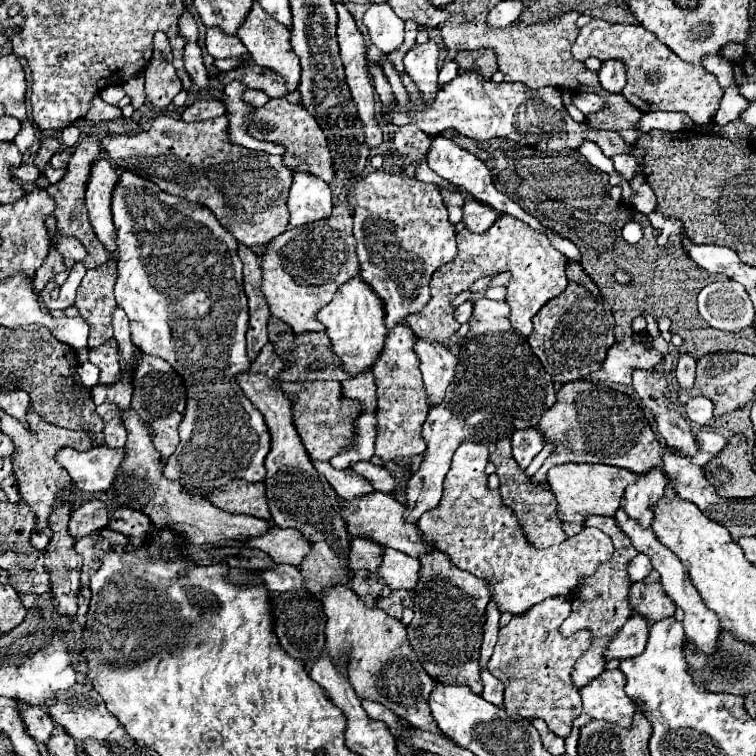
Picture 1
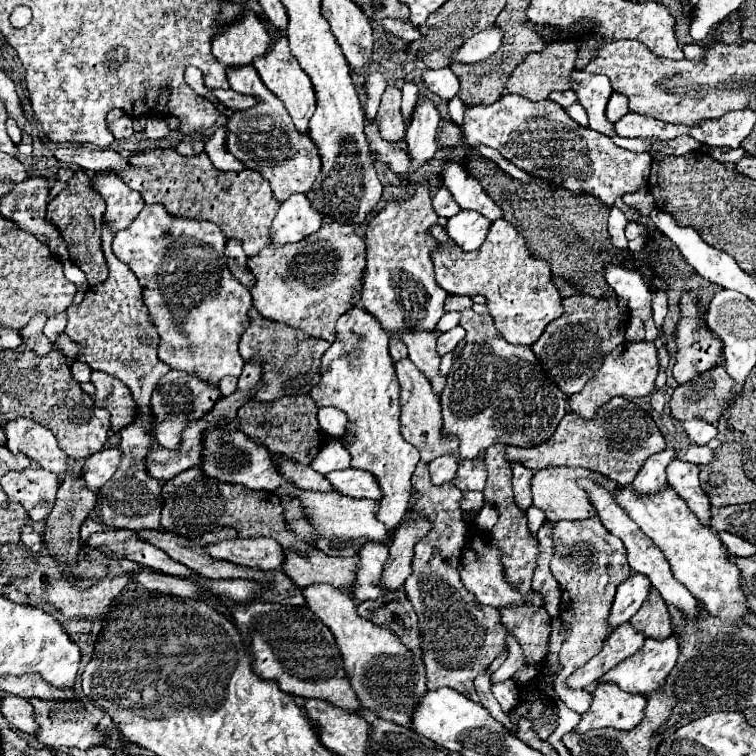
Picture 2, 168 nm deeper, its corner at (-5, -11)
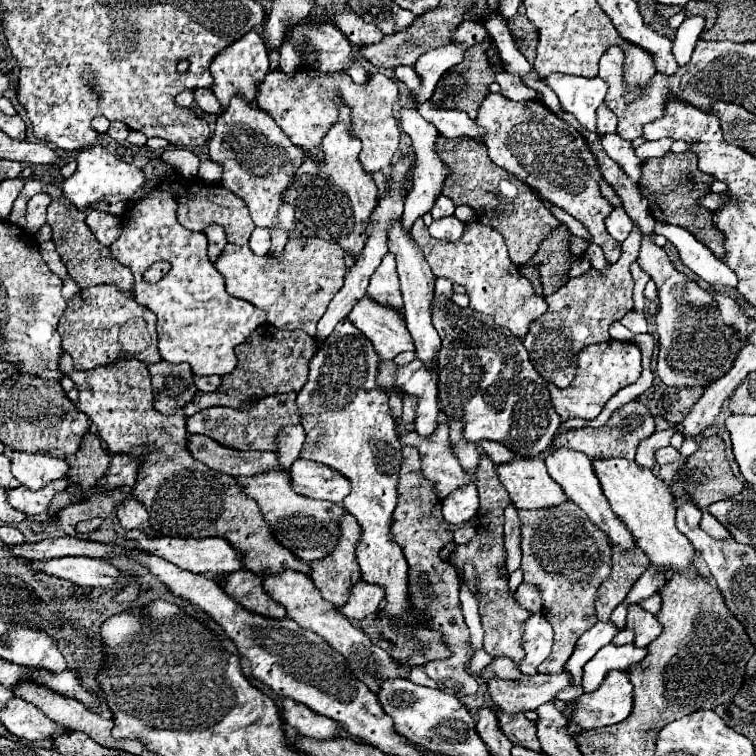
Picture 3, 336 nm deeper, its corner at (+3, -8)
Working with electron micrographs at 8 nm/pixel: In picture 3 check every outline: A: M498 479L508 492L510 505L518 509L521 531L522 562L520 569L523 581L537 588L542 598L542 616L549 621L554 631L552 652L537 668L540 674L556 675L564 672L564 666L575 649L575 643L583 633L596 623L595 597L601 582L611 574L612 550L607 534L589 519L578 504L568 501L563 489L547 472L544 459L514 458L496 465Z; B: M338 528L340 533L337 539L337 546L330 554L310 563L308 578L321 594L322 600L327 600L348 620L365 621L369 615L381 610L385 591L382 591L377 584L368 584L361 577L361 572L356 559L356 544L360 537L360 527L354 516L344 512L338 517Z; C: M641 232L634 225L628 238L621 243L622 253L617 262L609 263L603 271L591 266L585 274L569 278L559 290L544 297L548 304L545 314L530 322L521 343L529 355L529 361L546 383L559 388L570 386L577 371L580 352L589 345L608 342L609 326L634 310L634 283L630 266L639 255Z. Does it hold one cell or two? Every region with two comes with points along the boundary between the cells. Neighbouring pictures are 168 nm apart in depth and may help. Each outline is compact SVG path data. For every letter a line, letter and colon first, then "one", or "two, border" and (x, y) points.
A: two, border (567, 501), (565, 500), (551, 507), (518, 509)
B: two, border (360, 579), (351, 589), (344, 604), (339, 609)
C: one

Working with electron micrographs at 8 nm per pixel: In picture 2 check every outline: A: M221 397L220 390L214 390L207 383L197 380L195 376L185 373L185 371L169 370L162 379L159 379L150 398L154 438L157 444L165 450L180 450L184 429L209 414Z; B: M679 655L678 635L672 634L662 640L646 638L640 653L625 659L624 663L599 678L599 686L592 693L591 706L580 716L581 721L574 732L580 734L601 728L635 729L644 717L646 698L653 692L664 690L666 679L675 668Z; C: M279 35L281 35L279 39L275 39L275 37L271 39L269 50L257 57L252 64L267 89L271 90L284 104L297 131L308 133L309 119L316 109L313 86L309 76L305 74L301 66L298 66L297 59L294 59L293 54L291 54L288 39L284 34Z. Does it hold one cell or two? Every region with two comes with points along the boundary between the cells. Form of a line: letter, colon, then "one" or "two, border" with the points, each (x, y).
A: one
B: two, border (600, 682), (614, 682), (627, 692), (641, 694), (646, 697)
C: one

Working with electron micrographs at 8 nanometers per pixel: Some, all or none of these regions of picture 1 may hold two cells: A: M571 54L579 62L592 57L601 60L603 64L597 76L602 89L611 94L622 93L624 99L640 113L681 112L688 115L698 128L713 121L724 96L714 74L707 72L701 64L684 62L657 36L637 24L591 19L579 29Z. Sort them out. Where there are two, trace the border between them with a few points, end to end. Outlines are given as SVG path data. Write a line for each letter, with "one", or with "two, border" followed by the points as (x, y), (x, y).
A: two, border (603, 62), (608, 59), (617, 59), (623, 63), (626, 83), (621, 92)

